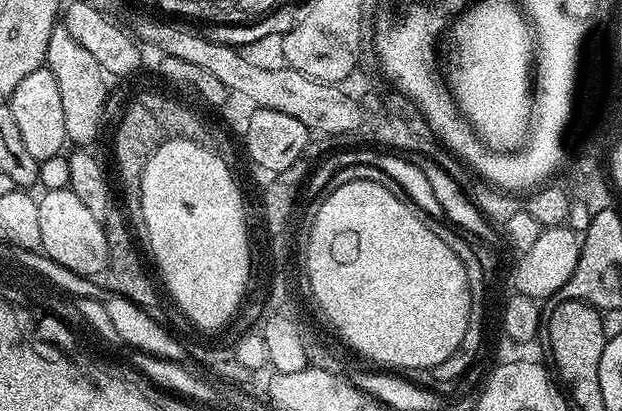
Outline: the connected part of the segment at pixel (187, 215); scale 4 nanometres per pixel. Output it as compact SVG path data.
M169 138L159 144L157 150L148 158L142 175L140 219L142 219L143 226L146 227L146 240L150 243L150 252L154 255L155 262L158 263L158 272L162 275L162 280L166 283L171 298L178 303L179 310L198 328L224 327L237 314L238 307L243 307L244 304L240 294L244 278L244 240L248 235L248 228L246 228L246 212L242 209L242 192L238 189L238 184L230 172L232 172L231 165L221 161L212 150L205 149L204 146L197 145L196 142L188 141L185 138L179 138L179 140Z

